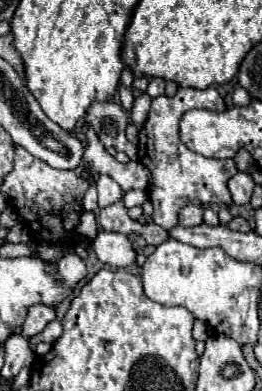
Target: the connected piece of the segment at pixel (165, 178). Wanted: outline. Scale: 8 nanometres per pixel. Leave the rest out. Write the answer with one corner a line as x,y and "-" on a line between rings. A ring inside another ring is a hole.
209,86
205,90
195,88
179,88
175,96
157,96
153,98
149,118
145,120
145,126
139,132
139,144
137,144
137,160
151,172
151,180
147,186
149,200
155,208
153,222
165,230
171,230
177,226
177,214
187,204
199,204
199,206
231,206
231,194
227,190
227,182
233,174
237,174
237,166
233,158
217,160
217,158
205,158
193,150
189,150
179,140
179,120
187,110
195,108
207,108
213,112
223,112
225,102
219,96
215,86

